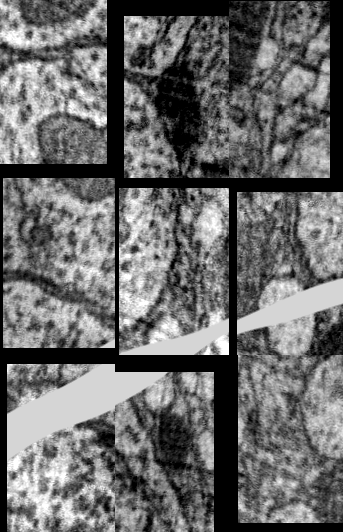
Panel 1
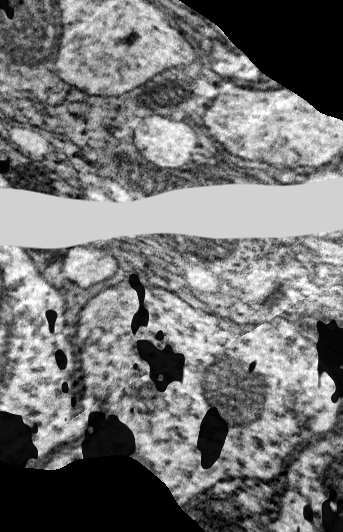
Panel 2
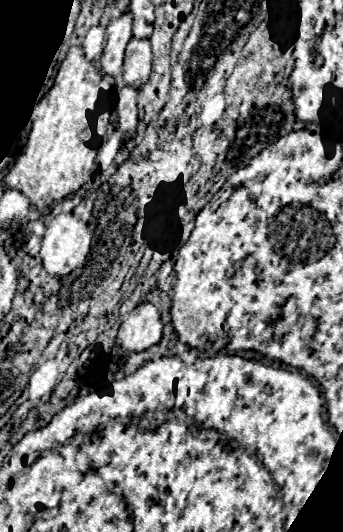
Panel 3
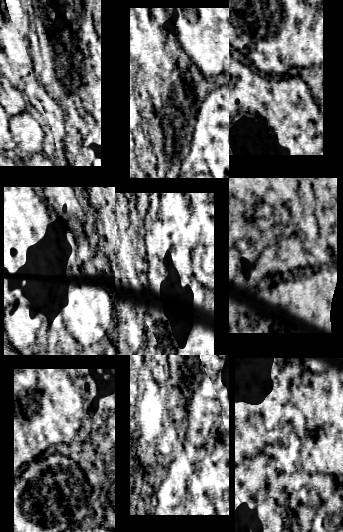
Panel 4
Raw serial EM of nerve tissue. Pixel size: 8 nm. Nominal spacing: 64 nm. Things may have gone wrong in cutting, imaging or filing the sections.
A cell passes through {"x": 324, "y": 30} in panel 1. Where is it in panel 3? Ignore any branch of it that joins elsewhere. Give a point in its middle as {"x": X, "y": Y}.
{"x": 142, "y": 9}

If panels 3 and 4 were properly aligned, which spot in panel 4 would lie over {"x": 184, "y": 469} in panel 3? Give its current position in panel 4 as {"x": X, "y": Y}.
{"x": 296, "y": 395}

